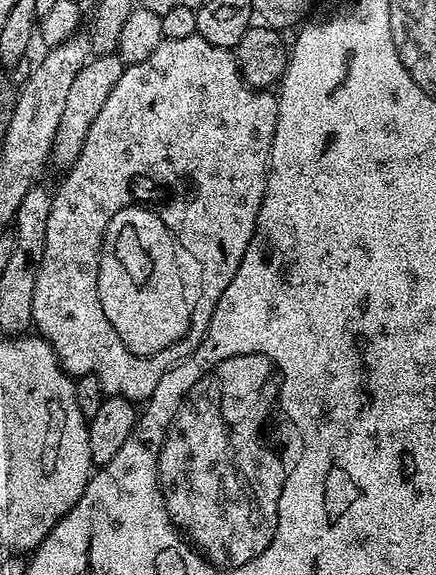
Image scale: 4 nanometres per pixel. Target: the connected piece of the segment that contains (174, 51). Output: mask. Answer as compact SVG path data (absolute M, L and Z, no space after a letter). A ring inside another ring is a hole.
M197 33L180 39L163 38L161 45L157 45L157 49L153 49L153 53L149 53L149 57L145 57L145 61L124 66L121 81L117 81L117 85L113 85L113 93L109 93L105 106L101 108L101 113L97 113L93 126L89 128L89 137L85 137L85 149L81 149L77 161L62 176L63 184L57 189L54 188L49 209L49 221L45 225L45 253L41 257L41 265L37 269L37 285L33 289L31 321L34 330L50 343L55 355L59 358L59 363L68 375L97 377L104 396L119 395L122 399L130 399L132 403L139 405L151 396L153 389L157 389L157 381L161 381L161 377L165 377L165 373L169 373L169 369L176 367L181 360L188 359L197 349L197 345L201 345L201 341L209 329L213 309L217 309L217 301L221 301L221 293L225 293L225 289L229 289L229 281L233 281L233 277L241 265L241 257L245 257L245 249L249 249L249 241L255 232L259 210L267 192L267 173L271 166L271 142L277 129L278 108L278 98L270 90L247 86L239 72L239 63L228 48L213 45ZM135 204L154 205L164 225L175 234L176 239L183 247L185 239L189 239L193 243L193 241L203 241L203 237L225 237L225 247L217 249L219 253L215 255L215 259L209 259L209 263L205 265L205 273L207 273L205 275L205 279L207 279L205 291L207 293L199 294L189 329L176 343L169 345L156 355L135 355L129 349L125 349L121 337L117 337L117 329L113 329L113 325L109 325L109 317L105 317L105 309L101 309L101 297L97 297L99 250L103 247L105 229L109 225L109 221L113 221L113 213Z

